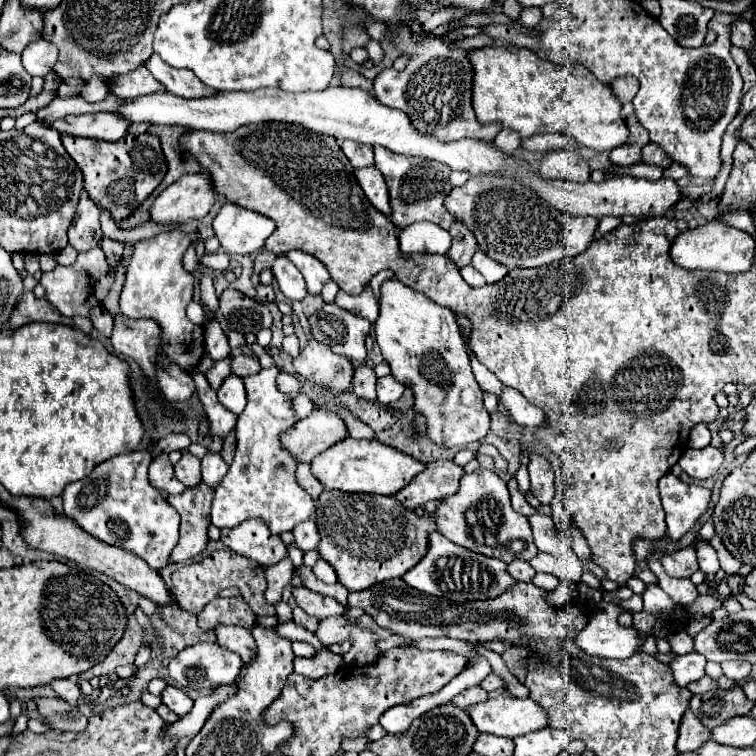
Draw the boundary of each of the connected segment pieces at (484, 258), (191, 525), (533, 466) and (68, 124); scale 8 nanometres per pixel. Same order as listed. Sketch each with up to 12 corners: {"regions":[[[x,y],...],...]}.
{"regions":[[[482,250],[472,256],[472,266],[488,284],[502,280],[510,270]],[[204,480],[168,502],[180,514],[170,562],[206,548],[214,488]],[[528,451],[531,490],[542,504],[554,498],[554,472],[547,459]],[[118,114],[66,116],[50,126],[70,136],[116,142],[130,122]]]}

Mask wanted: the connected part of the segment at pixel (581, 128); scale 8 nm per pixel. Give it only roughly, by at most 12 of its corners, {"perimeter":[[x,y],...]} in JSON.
{"perimeter":[[470,50],[476,118],[612,152],[622,102],[582,64]]}

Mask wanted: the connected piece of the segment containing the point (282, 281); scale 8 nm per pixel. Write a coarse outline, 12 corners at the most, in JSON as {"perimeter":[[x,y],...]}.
{"perimeter":[[284,254],[272,264],[282,294],[304,300],[304,278]]}

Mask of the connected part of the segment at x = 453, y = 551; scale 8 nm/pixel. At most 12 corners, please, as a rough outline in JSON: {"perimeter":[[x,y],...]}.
{"perimeter":[[428,536],[402,580],[456,602],[496,598],[514,584],[504,562]]}

